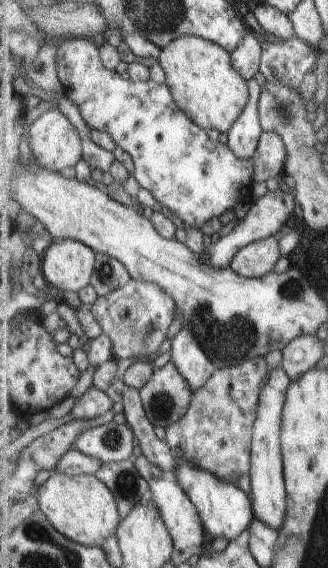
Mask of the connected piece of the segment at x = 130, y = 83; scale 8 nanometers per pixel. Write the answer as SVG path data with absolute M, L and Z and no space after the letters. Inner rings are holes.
M76 37L69 38L63 42L58 51L58 68L57 72L65 84L66 96L72 99L82 109L84 118L88 121L88 124L92 129L98 129L99 131L109 132L119 142L120 146L124 147L127 151L130 151L137 165L135 176L140 183L140 186L149 189L155 196L155 198L162 204L172 209L175 214L183 221L184 224L188 224L190 227L202 228L210 219L226 214L228 210L234 209L236 204L240 202L239 196L242 196L242 192L245 192L244 186L252 189L252 186L256 184L258 179L261 179L260 169L256 158L246 160L234 152L234 149L227 144L212 140L210 132L207 128L199 125L179 104L174 94L173 88L166 82L156 82L154 79L147 81L135 81L132 78L124 78L120 72L116 69L111 69L102 58L102 47L98 46L94 40L90 37Z

